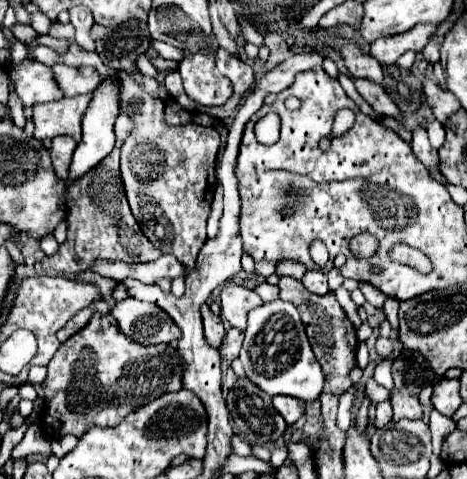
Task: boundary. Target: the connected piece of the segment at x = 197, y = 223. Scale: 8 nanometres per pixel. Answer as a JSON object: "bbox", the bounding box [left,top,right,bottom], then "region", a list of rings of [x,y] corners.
{"bbox":[32,21,219,273],"region":[[[53,21],[49,35],[55,39],[65,39],[69,43],[69,51],[59,55],[47,46],[37,45],[32,53],[35,60],[50,67],[56,63],[71,67],[89,65],[97,69],[101,81],[117,81],[121,89],[121,113],[129,113],[129,117],[133,117],[133,129],[121,147],[121,179],[129,207],[147,239],[161,253],[171,253],[185,263],[189,273],[195,267],[195,257],[207,239],[205,223],[217,185],[215,159],[219,149],[219,133],[213,127],[203,127],[197,123],[171,127],[165,121],[163,99],[149,95],[133,75],[109,69],[101,57],[97,57],[97,51],[85,53],[85,49],[77,49],[71,23]]]}

